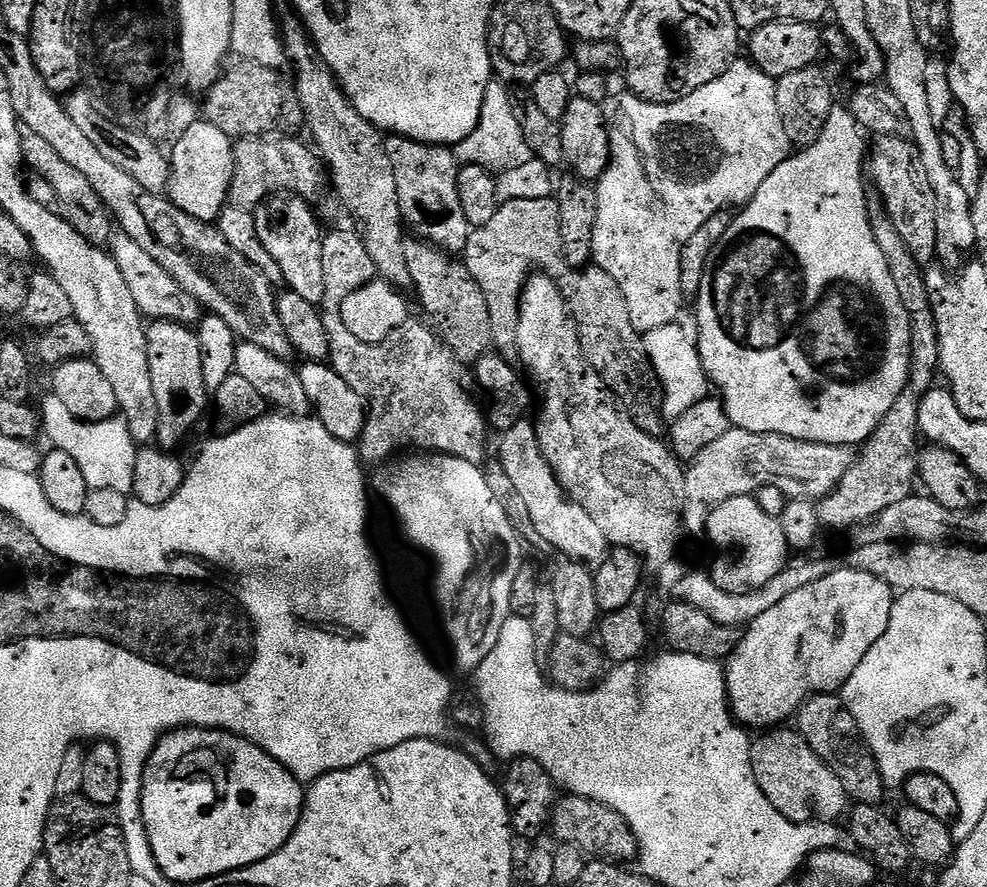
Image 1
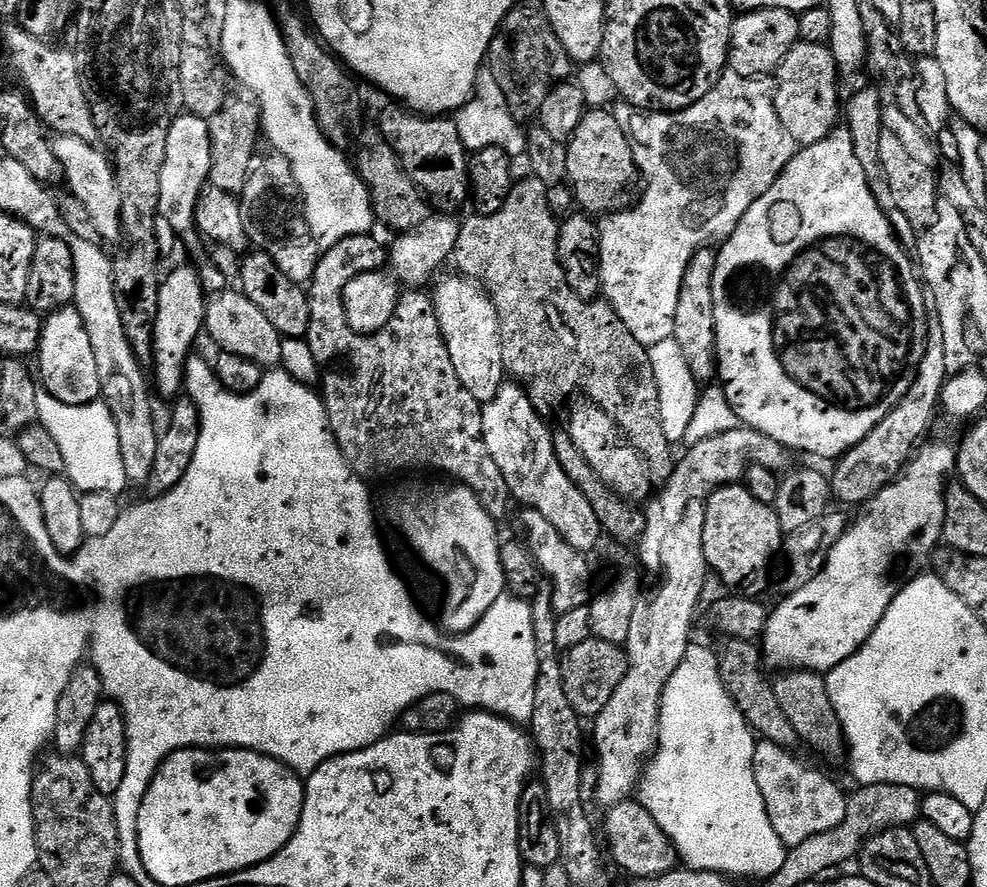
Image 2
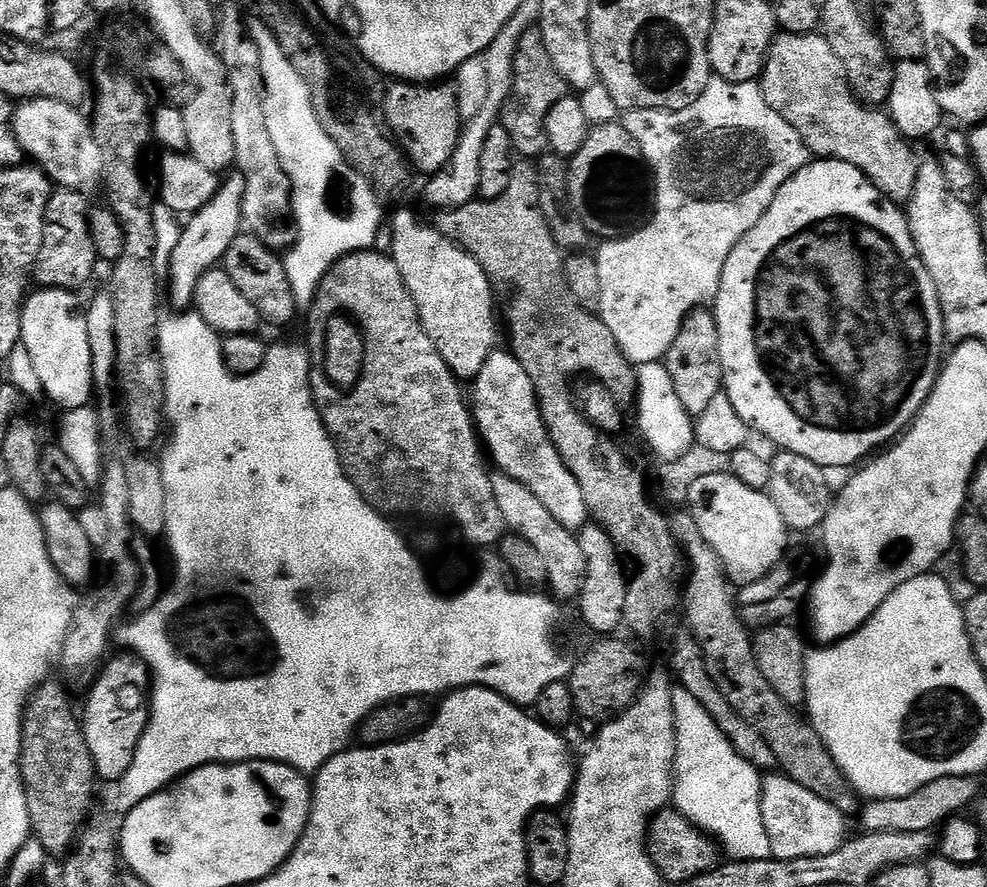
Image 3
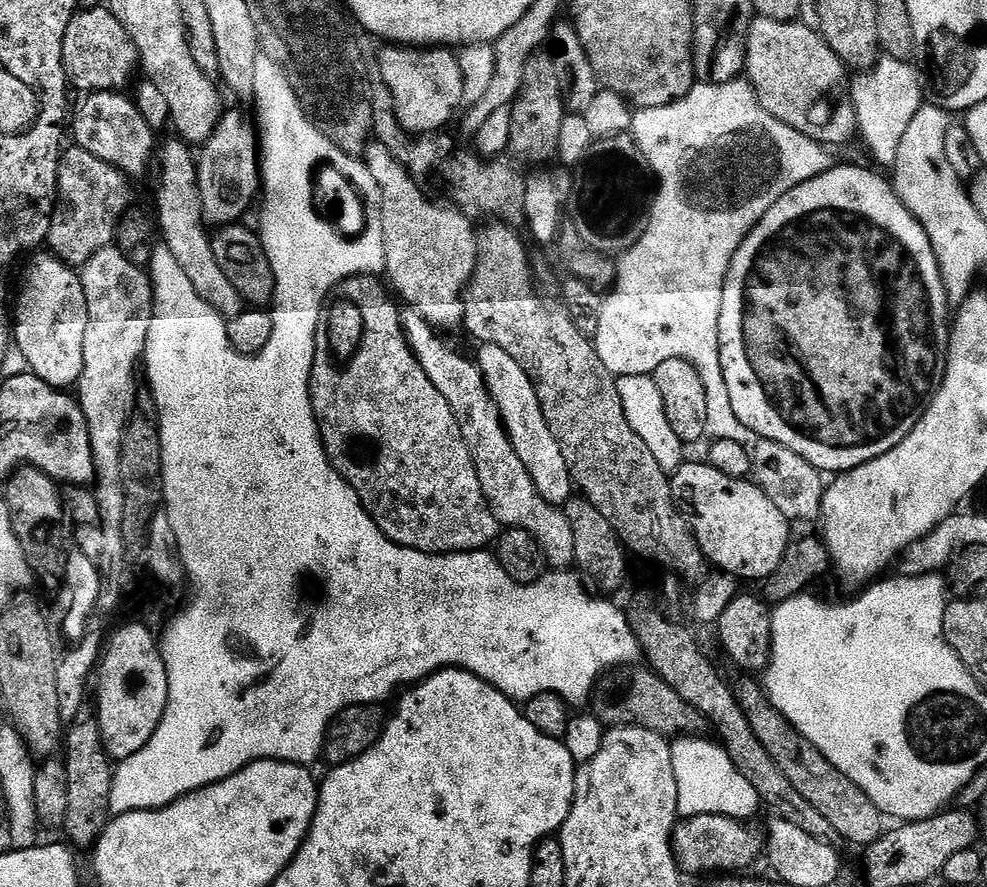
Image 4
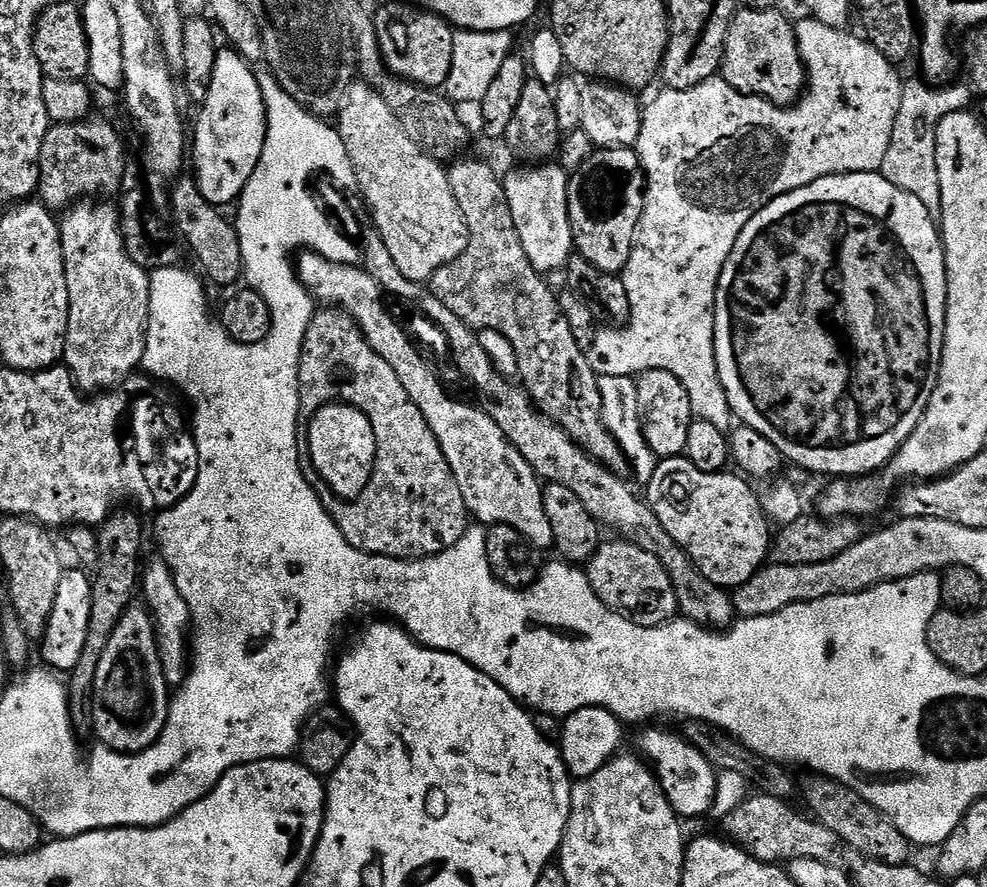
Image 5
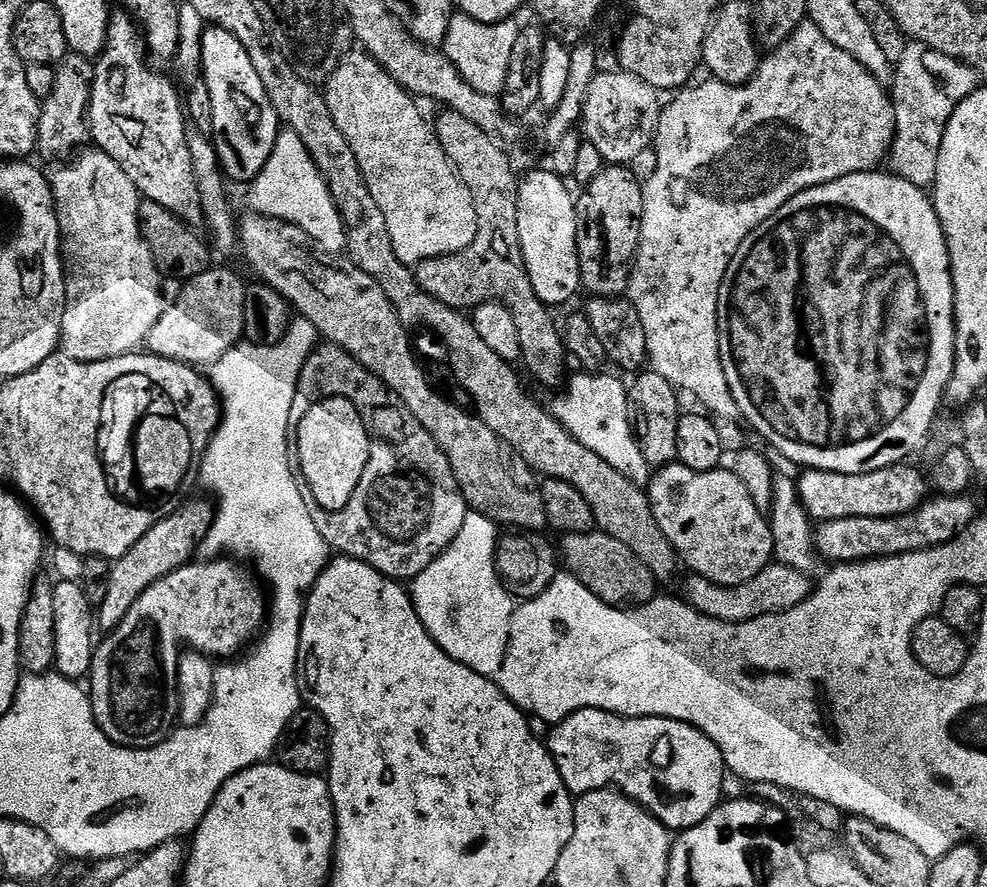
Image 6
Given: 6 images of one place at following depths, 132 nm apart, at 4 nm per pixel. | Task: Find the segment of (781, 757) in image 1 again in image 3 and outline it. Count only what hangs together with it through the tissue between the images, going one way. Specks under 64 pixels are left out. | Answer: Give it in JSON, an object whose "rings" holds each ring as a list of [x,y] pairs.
{"rings":[[[768,774],[760,786],[762,822],[766,826],[766,838],[770,838],[772,856],[778,860],[790,858],[818,858],[822,854],[834,854],[846,842],[844,836],[845,813],[839,812],[826,798],[810,794],[806,786],[798,786],[783,774]]]}

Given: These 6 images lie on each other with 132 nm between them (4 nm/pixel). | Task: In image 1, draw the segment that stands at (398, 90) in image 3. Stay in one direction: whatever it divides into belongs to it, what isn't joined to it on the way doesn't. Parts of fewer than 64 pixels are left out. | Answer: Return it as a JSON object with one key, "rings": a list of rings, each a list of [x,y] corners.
{"rings":[[[395,134],[385,139],[384,145],[390,162],[394,162],[394,182],[398,182],[398,202],[407,227],[436,248],[443,248],[449,254],[463,253],[473,229],[466,222],[462,202],[458,202],[461,163],[455,151],[443,144],[427,144]]]}

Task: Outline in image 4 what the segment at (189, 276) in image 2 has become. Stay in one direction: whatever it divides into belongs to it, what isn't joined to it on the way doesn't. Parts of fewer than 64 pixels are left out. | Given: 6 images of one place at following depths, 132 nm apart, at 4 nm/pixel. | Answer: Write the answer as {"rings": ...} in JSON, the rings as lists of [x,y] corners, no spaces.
{"rings":[[[225,115],[208,133],[195,157],[197,189],[200,191],[203,219],[209,225],[232,226],[258,196],[261,187],[261,157],[258,155],[258,132],[236,116]]]}

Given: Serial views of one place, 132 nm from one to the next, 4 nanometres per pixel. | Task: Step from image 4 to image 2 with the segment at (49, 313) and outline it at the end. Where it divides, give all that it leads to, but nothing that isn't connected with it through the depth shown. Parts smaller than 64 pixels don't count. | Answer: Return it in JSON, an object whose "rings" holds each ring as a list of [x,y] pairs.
{"rings":[[[75,306],[59,308],[44,320],[38,349],[39,356],[39,383],[59,402],[64,402],[66,406],[86,406],[101,399],[94,346],[90,346],[90,334],[86,334],[82,314],[78,314]]]}

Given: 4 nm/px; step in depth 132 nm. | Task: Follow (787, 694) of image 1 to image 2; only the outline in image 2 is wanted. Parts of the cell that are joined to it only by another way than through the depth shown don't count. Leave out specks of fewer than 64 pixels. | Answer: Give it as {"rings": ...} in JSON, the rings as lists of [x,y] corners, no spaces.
{"rings":[[[927,444],[913,455],[891,484],[863,505],[864,516],[848,524],[841,540],[830,551],[821,572],[796,593],[783,597],[779,601],[781,604],[769,611],[768,624],[762,637],[762,660],[767,667],[769,664],[772,668],[780,668],[776,670],[827,674],[834,666],[846,662],[846,658],[853,656],[868,641],[870,634],[874,634],[890,602],[894,602],[898,583],[892,577],[892,571],[903,560],[912,560],[915,556],[931,557],[937,551],[936,543],[941,543],[946,516],[946,478],[957,471],[957,449],[948,444]]]}

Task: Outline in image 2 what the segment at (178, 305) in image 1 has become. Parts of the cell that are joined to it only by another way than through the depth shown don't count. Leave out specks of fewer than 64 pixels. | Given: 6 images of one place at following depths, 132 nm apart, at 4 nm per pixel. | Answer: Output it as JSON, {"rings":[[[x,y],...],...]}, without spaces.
{"rings":[[[57,135],[51,141],[52,150],[64,171],[64,180],[68,184],[67,191],[86,206],[86,214],[90,214],[90,222],[98,230],[101,241],[120,240],[122,229],[120,227],[120,211],[122,198],[118,190],[115,167],[107,155],[99,147],[82,142],[73,136]]]}

